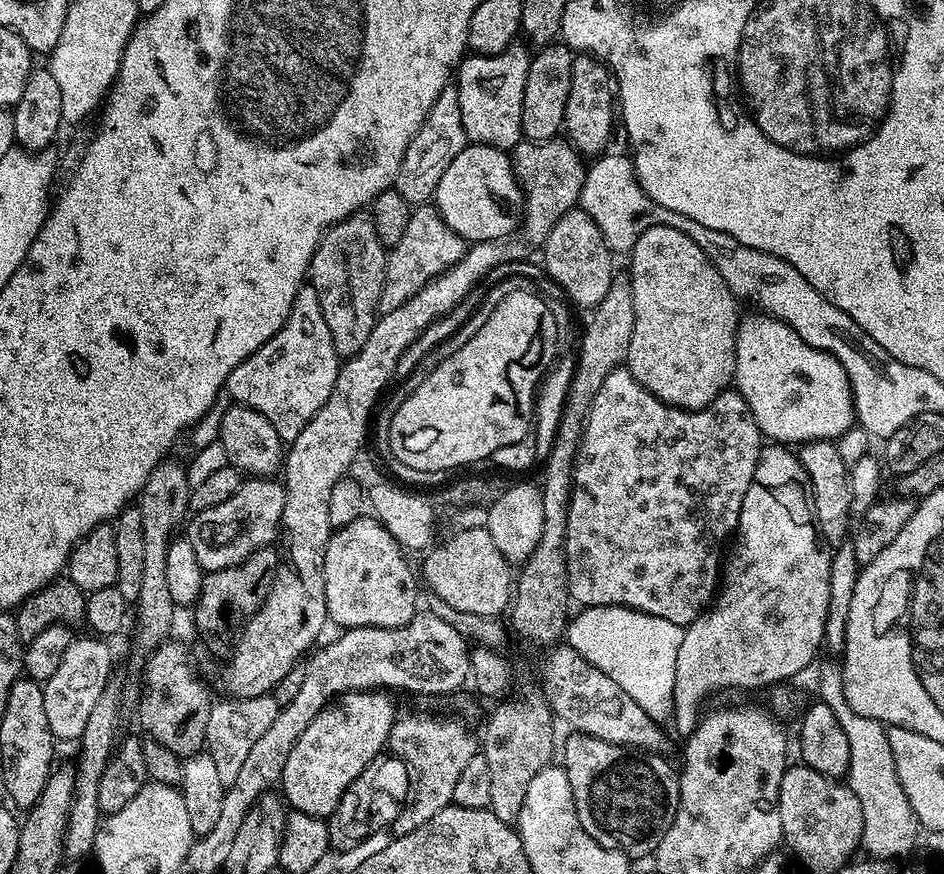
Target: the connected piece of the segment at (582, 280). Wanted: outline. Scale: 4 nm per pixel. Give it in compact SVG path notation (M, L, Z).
M577 206L558 218L554 230L550 230L546 238L542 255L549 278L565 292L563 295L573 305L581 304L585 310L591 310L598 302L602 302L602 298L606 298L606 290L610 290L614 275L613 257L604 245L598 226L594 226L583 208Z

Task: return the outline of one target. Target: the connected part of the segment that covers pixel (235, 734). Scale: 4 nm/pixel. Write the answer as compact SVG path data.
M275 695L266 696L237 696L217 699L210 710L210 722L206 722L206 738L204 739L206 751L210 758L214 758L214 767L218 769L218 778L225 786L232 784L238 778L240 768L250 755L254 742L270 730L270 722L278 718L281 705L276 701Z

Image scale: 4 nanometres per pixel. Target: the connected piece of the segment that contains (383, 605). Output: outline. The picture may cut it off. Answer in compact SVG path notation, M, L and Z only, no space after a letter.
M365 514L359 516L354 522L350 522L350 526L342 526L335 529L332 536L328 539L326 546L326 554L324 555L324 585L326 586L326 610L328 611L328 619L334 625L341 624L341 629L365 628L366 626L374 626L375 628L401 628L406 626L418 613L415 610L415 594L418 589L418 576L412 573L412 568L408 565L407 560L400 556L402 547L383 527L376 516Z

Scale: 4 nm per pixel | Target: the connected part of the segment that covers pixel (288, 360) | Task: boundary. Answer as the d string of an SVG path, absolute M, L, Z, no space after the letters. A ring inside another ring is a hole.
M301 286L286 322L250 358L246 358L228 375L226 392L235 403L258 410L278 430L281 441L291 442L322 410L334 390L342 358L334 350L330 326L322 318L318 294L310 286Z

